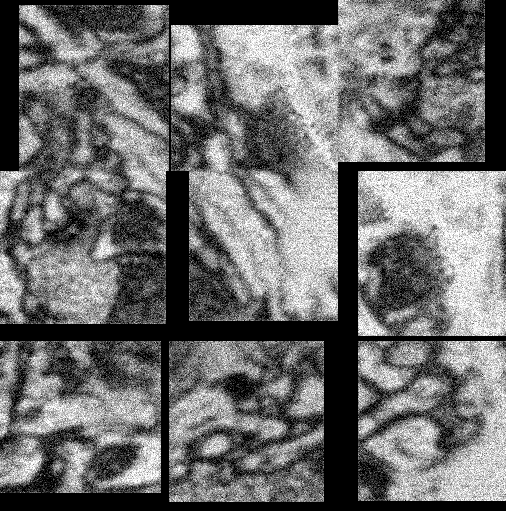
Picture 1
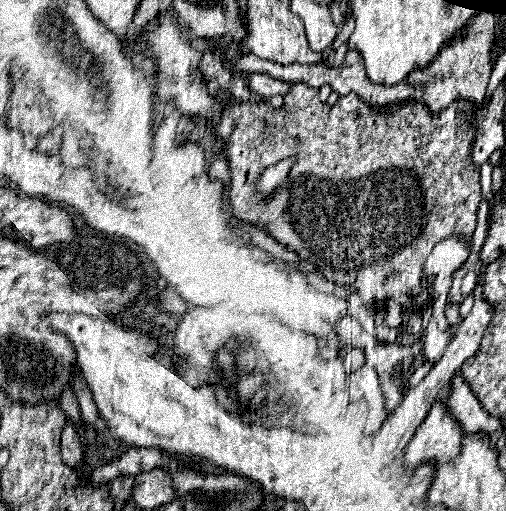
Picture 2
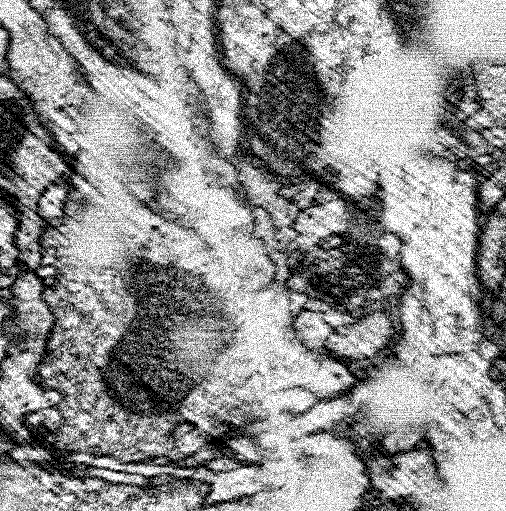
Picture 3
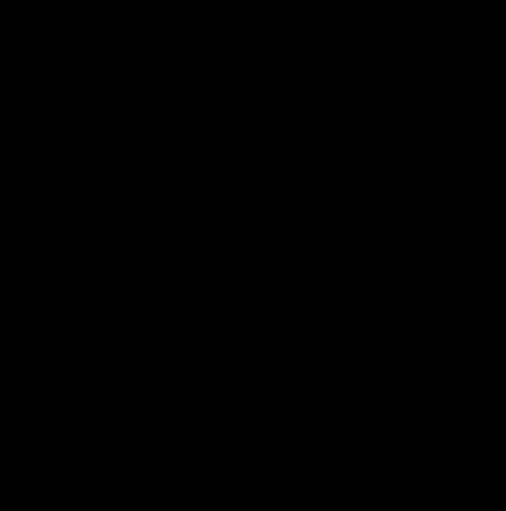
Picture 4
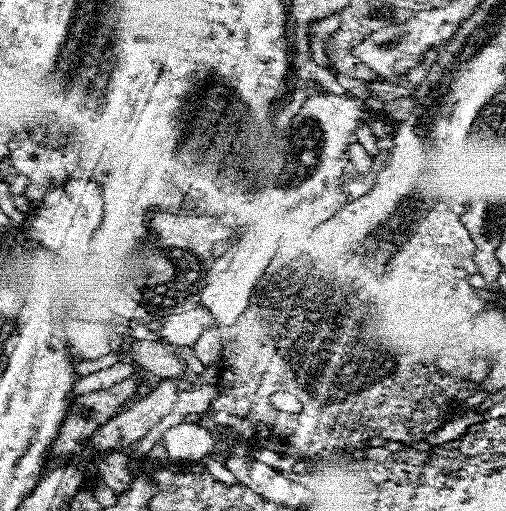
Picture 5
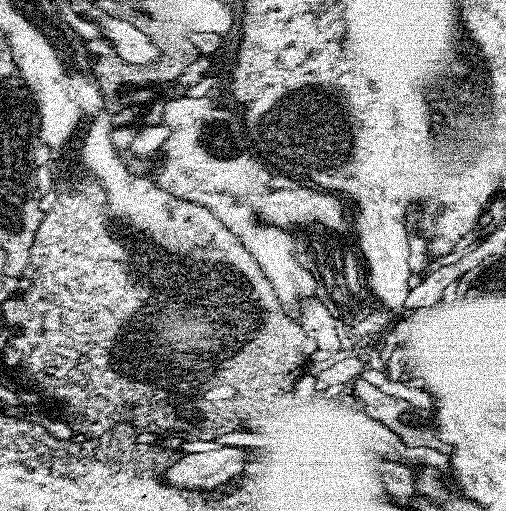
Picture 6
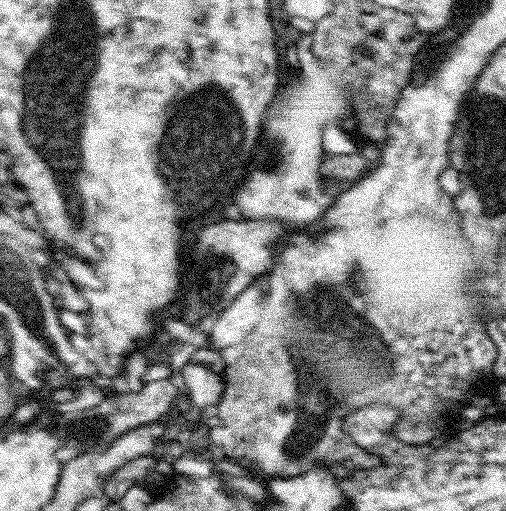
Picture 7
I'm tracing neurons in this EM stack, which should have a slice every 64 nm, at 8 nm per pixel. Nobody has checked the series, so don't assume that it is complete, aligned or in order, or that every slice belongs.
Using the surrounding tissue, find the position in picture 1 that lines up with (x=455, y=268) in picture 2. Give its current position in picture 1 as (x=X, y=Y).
(x=199, y=428)

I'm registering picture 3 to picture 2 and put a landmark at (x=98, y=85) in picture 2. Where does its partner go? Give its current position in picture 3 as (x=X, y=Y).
(x=101, y=47)

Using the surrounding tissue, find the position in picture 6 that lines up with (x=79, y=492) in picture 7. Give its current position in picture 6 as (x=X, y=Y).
(x=436, y=482)

